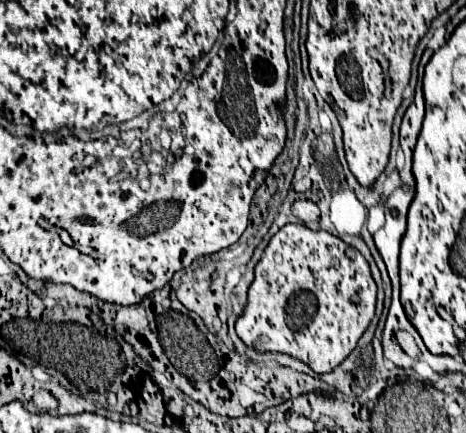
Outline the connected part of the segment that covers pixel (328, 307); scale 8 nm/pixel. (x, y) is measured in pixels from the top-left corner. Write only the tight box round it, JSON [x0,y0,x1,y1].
[235,224,377,372]

